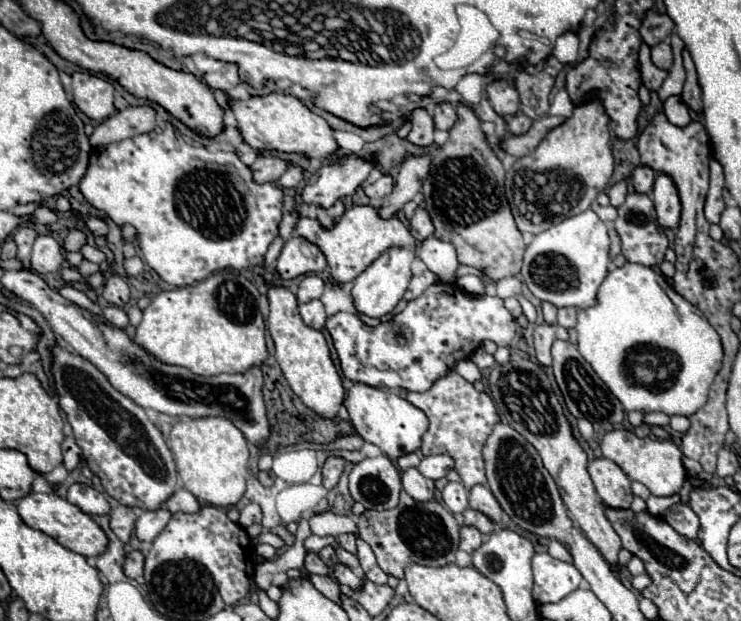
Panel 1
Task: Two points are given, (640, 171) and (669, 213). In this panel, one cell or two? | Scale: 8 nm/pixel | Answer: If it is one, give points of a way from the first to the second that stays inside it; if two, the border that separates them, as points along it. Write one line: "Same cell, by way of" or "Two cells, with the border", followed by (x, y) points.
Two cells, with the border (650, 195), (653, 189), (656, 173)

